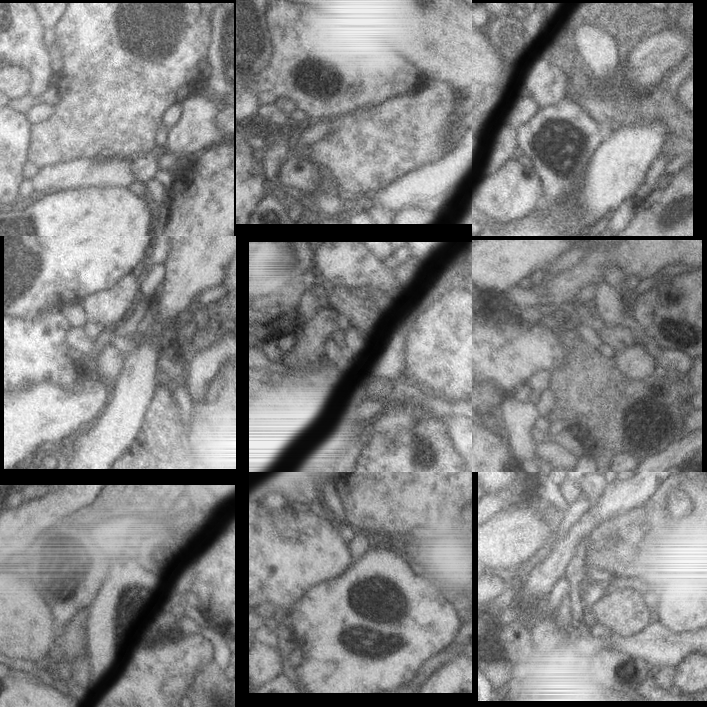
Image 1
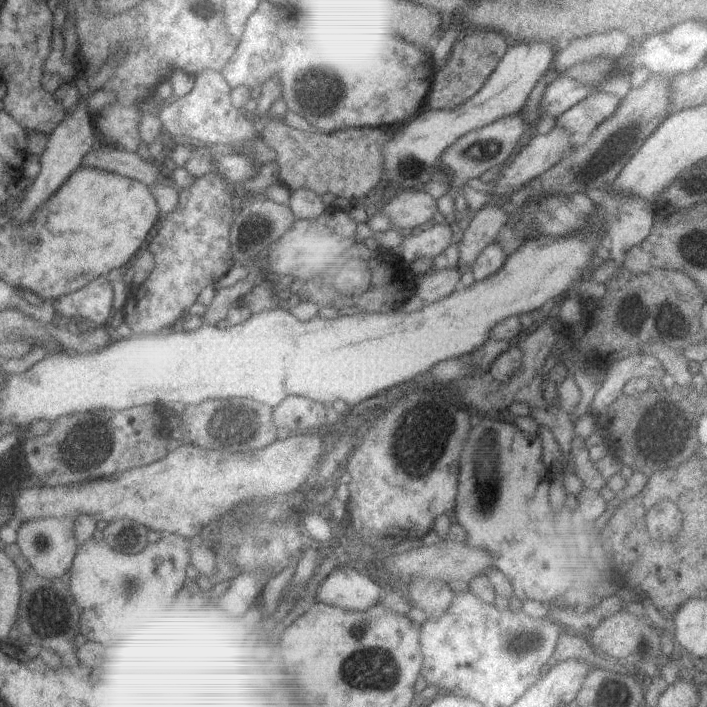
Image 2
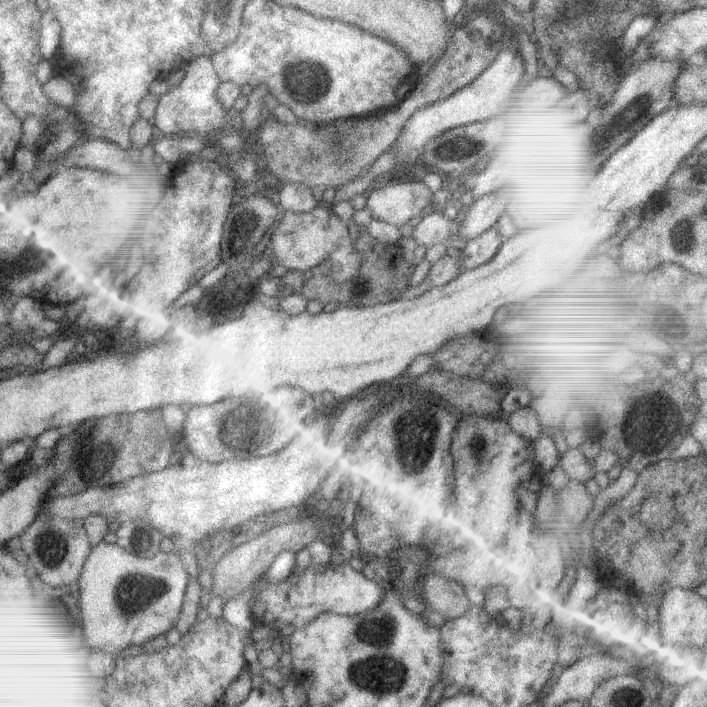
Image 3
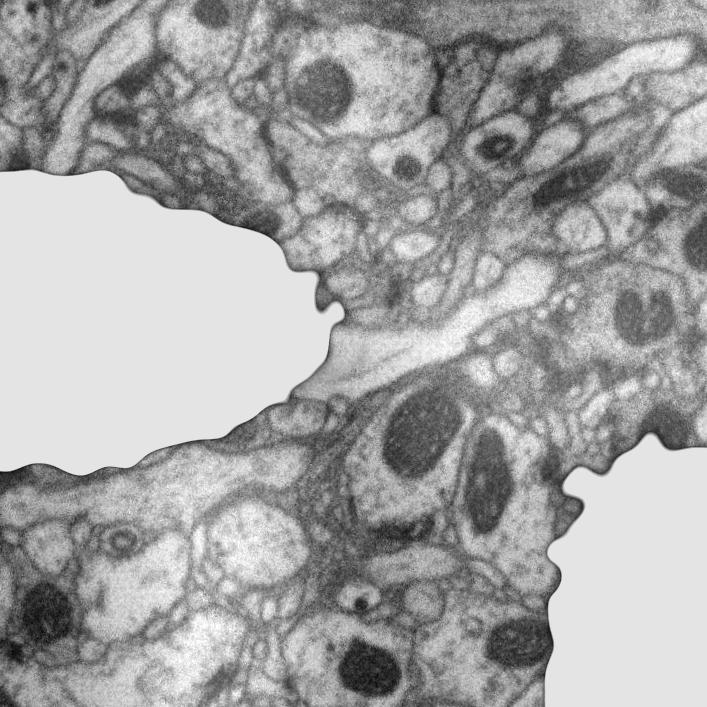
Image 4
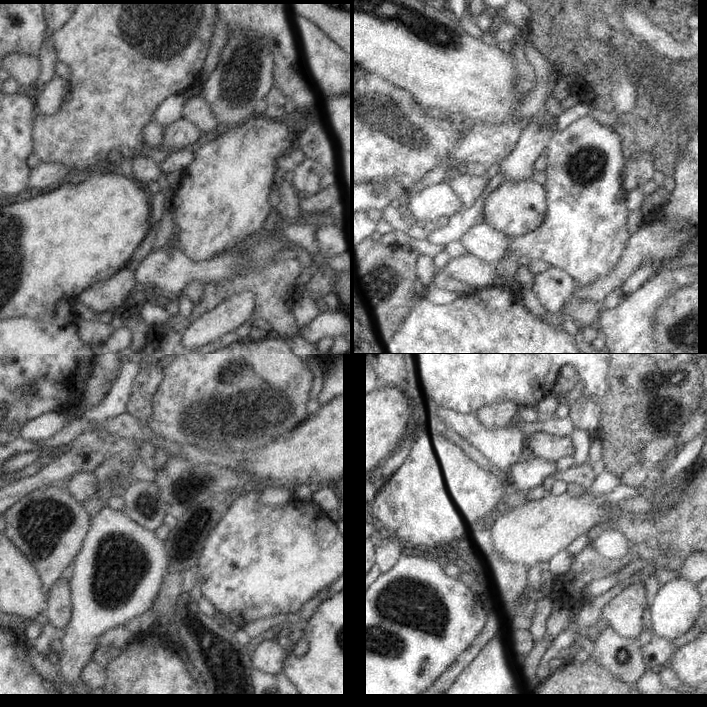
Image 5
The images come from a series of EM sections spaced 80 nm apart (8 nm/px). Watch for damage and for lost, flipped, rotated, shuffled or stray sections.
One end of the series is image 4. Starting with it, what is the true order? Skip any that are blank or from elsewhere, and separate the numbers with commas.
4, 2, 3, 1, 5

